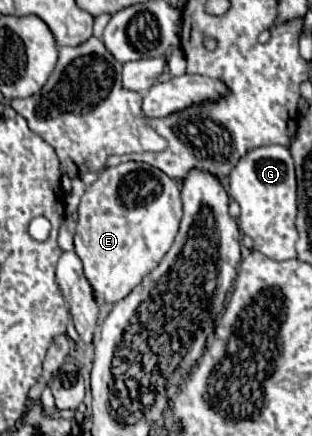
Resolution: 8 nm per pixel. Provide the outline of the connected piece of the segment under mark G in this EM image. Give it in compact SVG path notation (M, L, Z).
M284 146L252 148L238 160L228 176L228 194L240 204L240 228L254 240L254 250L272 260L296 258L296 174L294 160Z

